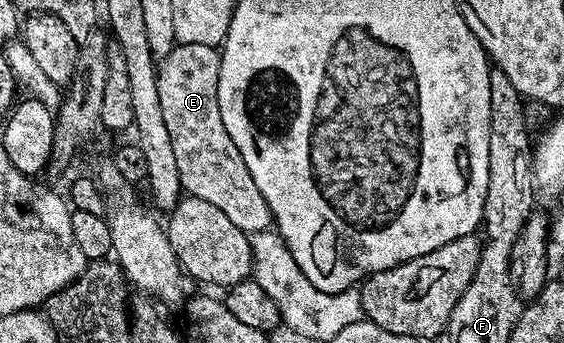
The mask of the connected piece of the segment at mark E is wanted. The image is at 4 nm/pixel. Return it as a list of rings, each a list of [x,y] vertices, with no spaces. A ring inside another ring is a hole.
[[[200,43],[175,44],[174,50],[161,58],[157,68],[160,111],[164,111],[164,123],[172,139],[182,193],[212,203],[247,235],[267,232],[272,225],[268,203],[260,195],[252,175],[248,175],[248,167],[244,167],[244,159],[240,151],[236,151],[236,143],[232,143],[224,119],[220,119],[219,50]]]

